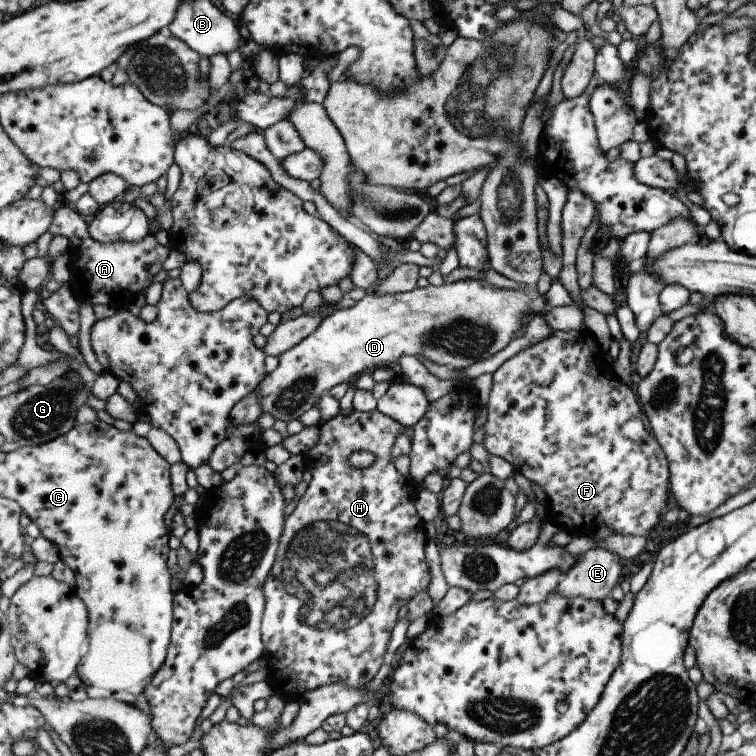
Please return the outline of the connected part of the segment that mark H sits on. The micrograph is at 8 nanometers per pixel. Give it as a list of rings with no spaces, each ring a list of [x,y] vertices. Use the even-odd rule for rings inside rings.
[[[354,410],[349,415],[343,414],[331,418],[329,422],[320,423],[321,438],[319,444],[309,448],[311,460],[310,472],[312,478],[308,483],[305,493],[299,499],[295,510],[288,516],[285,530],[277,553],[276,563],[272,574],[269,575],[268,582],[265,583],[264,593],[266,598],[266,608],[262,624],[262,636],[264,637],[266,648],[265,662],[273,678],[274,683],[285,698],[299,700],[307,692],[313,692],[321,686],[329,684],[345,683],[351,688],[365,688],[369,682],[375,678],[379,668],[386,663],[389,656],[389,642],[392,639],[393,629],[399,620],[399,610],[411,602],[413,596],[417,596],[421,590],[426,590],[431,582],[431,570],[427,564],[427,530],[425,521],[419,516],[416,504],[420,496],[420,488],[416,480],[411,476],[403,476],[391,458],[391,450],[395,446],[395,440],[406,432],[405,426],[393,420],[390,416],[385,416],[383,412],[374,410],[373,412],[363,412]],[[355,450],[371,451],[375,456],[374,462],[366,468],[354,468],[349,464],[349,456]]]

